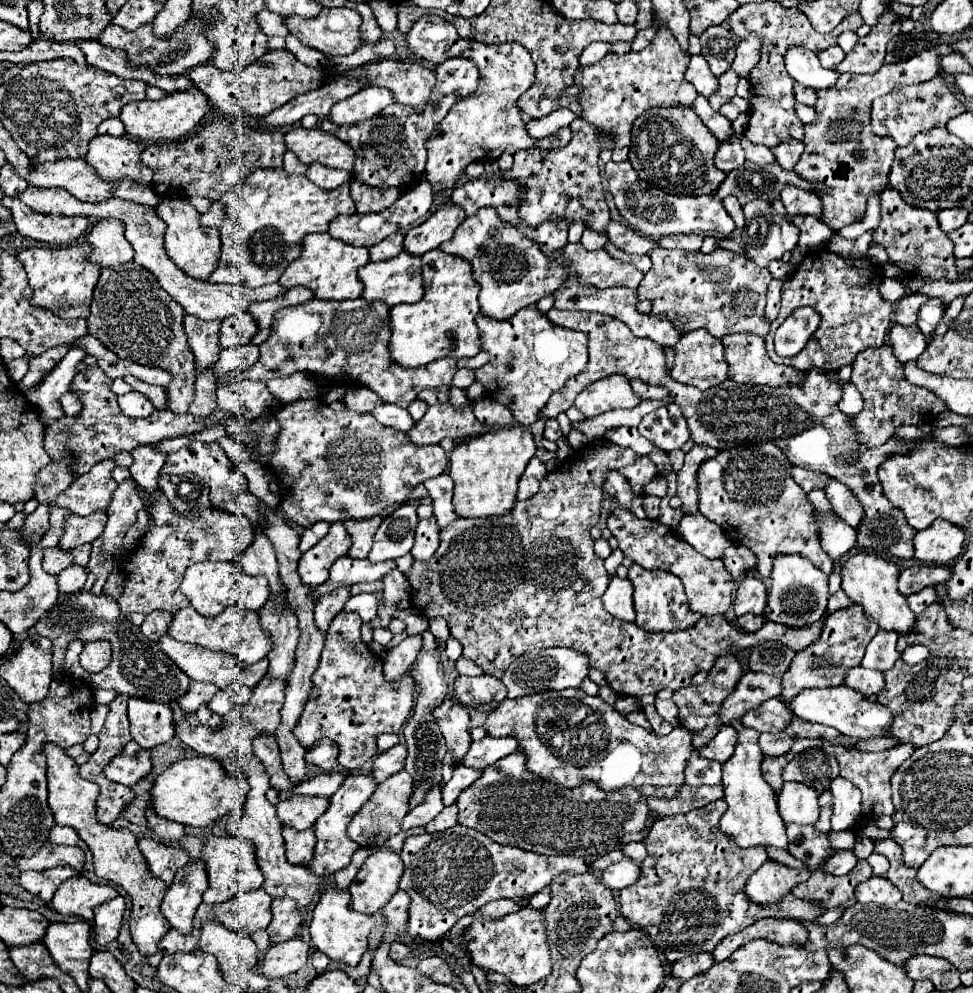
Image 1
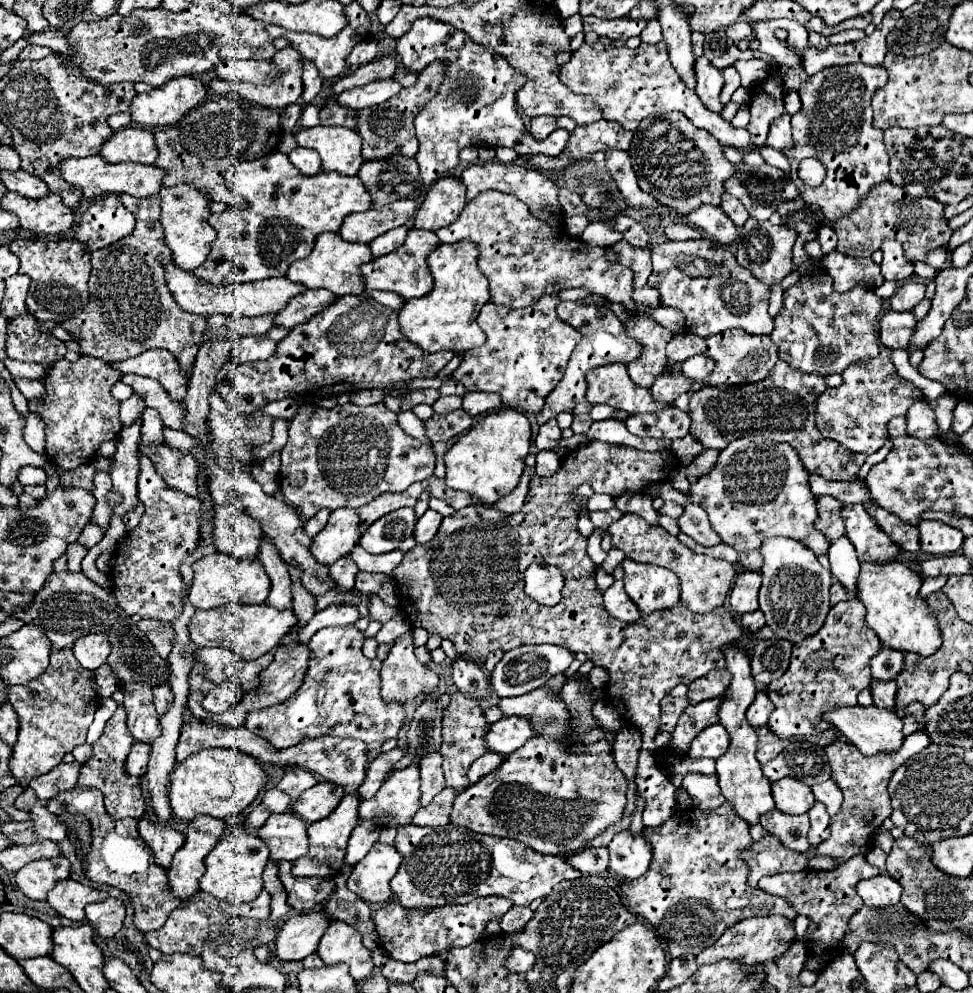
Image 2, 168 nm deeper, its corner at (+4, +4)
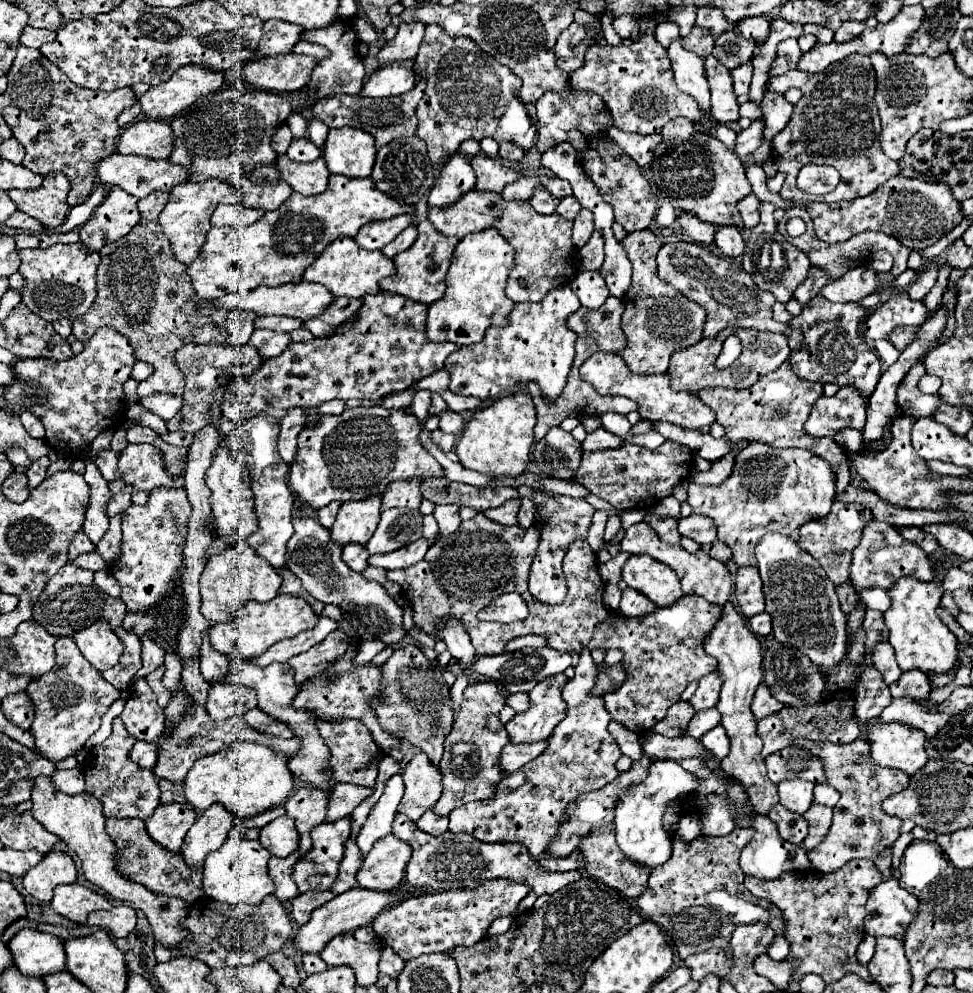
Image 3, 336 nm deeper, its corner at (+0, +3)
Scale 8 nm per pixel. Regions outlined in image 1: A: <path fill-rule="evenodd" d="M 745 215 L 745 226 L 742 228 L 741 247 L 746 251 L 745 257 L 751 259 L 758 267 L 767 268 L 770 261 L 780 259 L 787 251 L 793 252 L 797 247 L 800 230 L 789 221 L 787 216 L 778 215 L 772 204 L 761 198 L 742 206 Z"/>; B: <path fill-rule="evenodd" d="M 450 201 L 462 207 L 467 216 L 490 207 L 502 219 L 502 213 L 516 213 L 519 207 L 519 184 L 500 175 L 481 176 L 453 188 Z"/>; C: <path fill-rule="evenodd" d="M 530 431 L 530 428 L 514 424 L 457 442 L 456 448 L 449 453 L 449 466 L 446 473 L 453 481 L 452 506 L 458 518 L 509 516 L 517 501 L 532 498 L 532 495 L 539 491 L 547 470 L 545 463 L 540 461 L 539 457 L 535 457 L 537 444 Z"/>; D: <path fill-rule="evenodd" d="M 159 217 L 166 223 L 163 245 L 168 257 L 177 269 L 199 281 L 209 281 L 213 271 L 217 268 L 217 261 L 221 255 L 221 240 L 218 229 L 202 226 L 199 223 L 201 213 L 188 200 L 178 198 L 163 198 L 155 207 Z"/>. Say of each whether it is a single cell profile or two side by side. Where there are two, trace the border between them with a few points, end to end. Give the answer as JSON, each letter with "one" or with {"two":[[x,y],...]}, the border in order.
{"A":"one","B":"one","C":{"two":[[534,457],[527,463],[520,475],[516,492],[517,500]]},"D":"one"}

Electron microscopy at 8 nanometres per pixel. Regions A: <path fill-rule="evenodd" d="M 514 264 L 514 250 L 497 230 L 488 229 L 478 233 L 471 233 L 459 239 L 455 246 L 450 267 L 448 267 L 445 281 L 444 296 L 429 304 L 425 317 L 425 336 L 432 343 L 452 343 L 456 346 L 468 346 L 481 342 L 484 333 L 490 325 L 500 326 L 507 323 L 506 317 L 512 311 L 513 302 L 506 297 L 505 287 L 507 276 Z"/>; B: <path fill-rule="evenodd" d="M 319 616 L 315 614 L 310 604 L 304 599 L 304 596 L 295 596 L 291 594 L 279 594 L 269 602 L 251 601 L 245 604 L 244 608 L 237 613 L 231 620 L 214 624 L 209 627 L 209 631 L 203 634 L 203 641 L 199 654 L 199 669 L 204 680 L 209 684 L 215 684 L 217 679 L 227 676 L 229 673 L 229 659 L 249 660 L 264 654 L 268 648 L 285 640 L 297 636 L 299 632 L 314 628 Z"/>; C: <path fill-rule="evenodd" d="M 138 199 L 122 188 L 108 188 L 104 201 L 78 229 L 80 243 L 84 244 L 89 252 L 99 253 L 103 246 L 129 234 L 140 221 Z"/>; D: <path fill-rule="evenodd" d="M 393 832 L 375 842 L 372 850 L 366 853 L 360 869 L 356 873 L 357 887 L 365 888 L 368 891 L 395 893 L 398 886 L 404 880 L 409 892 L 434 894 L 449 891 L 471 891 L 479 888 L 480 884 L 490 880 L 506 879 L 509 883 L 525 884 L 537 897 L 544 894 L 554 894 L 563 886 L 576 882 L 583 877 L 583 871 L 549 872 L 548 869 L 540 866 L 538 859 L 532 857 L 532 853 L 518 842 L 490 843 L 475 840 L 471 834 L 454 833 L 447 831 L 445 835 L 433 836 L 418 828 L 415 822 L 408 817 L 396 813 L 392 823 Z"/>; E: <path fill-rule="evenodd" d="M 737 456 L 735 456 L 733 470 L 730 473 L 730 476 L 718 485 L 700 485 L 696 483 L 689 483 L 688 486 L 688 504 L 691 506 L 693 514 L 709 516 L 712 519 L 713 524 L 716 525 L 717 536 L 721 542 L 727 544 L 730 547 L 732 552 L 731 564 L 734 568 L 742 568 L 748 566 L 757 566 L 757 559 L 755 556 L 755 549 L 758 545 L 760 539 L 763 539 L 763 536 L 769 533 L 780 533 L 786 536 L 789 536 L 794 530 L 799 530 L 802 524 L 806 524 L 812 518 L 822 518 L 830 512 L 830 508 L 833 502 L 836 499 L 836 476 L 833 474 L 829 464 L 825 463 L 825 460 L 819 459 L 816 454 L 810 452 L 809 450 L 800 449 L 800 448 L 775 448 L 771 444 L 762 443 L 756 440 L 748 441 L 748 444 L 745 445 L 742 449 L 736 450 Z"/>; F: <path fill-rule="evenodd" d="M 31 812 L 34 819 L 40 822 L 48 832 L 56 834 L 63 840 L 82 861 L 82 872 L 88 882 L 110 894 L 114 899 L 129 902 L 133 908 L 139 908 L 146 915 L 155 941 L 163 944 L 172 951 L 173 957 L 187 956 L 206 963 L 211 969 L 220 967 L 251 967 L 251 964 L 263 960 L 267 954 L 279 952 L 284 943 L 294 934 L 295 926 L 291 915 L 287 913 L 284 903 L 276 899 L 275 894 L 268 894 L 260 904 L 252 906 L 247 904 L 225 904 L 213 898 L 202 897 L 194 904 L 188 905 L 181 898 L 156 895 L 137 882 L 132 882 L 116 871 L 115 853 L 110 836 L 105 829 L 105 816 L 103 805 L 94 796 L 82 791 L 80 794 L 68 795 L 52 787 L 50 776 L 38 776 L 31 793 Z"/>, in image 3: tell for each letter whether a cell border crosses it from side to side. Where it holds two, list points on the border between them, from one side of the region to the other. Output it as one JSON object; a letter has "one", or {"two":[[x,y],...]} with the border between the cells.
{"A":"one","B":{"two":[[209,631],[208,638],[211,646],[229,658]]},"C":"one","D":{"two":[[390,833],[402,839],[411,849],[410,857],[403,871],[403,879]]},"E":"one","F":{"two":[[189,905],[186,914],[178,923],[186,936],[176,946],[172,946],[169,949]]}}

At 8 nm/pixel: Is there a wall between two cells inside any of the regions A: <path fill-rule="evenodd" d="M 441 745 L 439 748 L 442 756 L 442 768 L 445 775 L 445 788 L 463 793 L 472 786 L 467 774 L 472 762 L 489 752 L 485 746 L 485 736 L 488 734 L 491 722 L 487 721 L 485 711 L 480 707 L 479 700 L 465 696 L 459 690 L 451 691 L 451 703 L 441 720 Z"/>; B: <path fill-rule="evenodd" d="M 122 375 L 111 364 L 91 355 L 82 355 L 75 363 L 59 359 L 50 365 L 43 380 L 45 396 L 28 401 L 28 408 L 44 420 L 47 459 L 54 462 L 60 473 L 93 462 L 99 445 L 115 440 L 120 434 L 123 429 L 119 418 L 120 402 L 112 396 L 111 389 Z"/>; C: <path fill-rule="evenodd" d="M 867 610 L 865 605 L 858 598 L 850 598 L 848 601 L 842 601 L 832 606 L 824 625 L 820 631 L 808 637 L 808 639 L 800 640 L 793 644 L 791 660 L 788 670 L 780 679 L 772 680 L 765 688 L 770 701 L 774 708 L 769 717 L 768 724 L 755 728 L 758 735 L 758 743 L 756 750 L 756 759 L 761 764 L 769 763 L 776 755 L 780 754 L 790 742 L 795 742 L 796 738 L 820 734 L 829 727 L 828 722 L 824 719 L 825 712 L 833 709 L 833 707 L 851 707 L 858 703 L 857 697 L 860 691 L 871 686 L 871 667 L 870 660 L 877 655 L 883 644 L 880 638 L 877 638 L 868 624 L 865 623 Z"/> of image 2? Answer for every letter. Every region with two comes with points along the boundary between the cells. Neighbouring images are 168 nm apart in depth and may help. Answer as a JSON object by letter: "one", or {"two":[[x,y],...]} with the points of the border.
{"A":"one","B":"one","C":{"two":[[768,724],[768,727],[780,737],[795,738]]}}

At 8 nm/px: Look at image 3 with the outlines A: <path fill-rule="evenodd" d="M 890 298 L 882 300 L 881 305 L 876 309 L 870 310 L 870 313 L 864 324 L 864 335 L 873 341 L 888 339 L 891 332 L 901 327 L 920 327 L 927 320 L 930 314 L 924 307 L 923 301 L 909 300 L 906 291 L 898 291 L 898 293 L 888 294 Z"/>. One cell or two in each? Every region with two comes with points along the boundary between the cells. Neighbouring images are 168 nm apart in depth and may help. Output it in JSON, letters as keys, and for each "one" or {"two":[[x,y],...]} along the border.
{"A":"one"}

